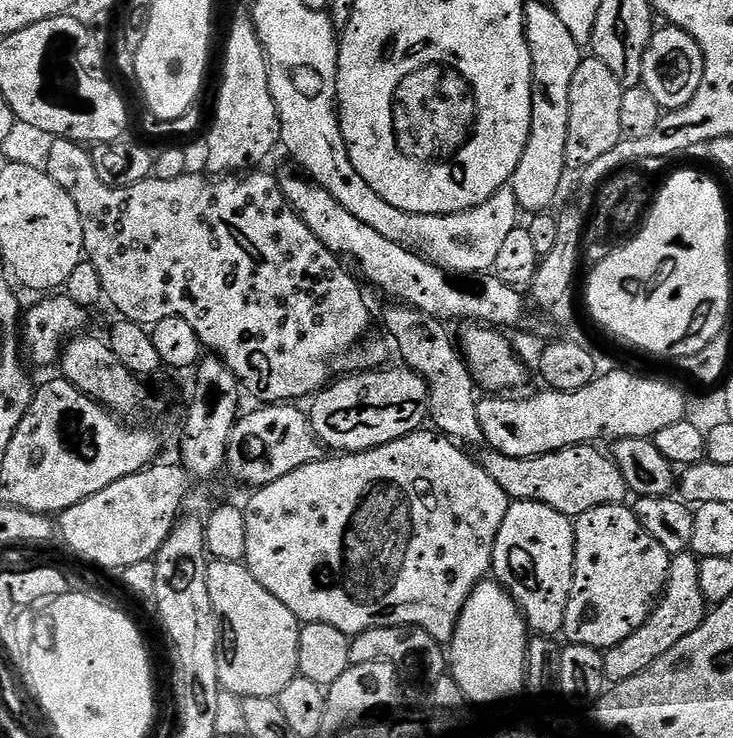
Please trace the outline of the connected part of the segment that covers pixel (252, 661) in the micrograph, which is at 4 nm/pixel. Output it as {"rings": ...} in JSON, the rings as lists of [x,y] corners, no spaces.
{"rings":[[[212,560],[208,565],[206,574],[206,586],[210,590],[210,602],[214,606],[219,623],[222,625],[220,633],[220,649],[218,650],[218,678],[223,691],[232,692],[241,698],[245,696],[270,696],[275,698],[298,674],[298,634],[300,633],[301,621],[297,620],[296,615],[243,563],[234,560]]]}

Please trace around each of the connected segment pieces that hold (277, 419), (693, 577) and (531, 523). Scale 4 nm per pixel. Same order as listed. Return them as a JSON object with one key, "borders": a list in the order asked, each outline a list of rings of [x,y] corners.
{"borders":[[[[268,402],[264,408],[253,412],[245,411],[239,417],[230,434],[226,472],[240,484],[249,484],[249,489],[266,487],[278,478],[286,478],[294,470],[323,460],[326,449],[314,434],[312,422],[307,411],[304,412],[292,402]]],[[[691,551],[673,555],[672,568],[668,572],[668,587],[652,609],[652,617],[641,628],[634,630],[630,638],[618,642],[604,652],[605,677],[609,681],[619,682],[642,674],[642,670],[646,670],[671,648],[678,646],[682,638],[698,630],[709,611],[710,605],[700,581],[700,560]]],[[[542,502],[509,503],[494,542],[491,575],[515,597],[533,633],[551,637],[563,633],[575,561],[576,529],[569,517]]]]}

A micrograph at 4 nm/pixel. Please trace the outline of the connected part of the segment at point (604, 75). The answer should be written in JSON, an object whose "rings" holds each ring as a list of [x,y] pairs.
{"rings":[[[585,55],[581,59],[578,71],[574,73],[574,79],[570,86],[570,134],[566,138],[566,169],[583,170],[590,166],[590,162],[595,162],[602,158],[602,154],[607,154],[618,146],[622,139],[621,107],[624,87],[614,78],[614,70],[606,66],[606,62],[599,60],[597,56]]]}

